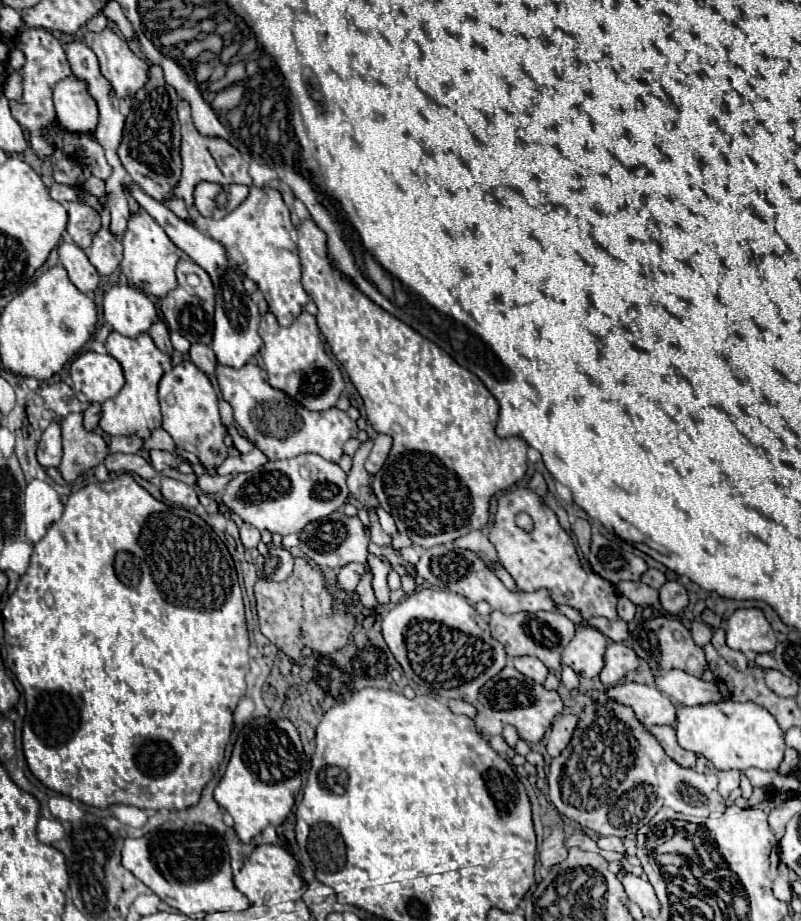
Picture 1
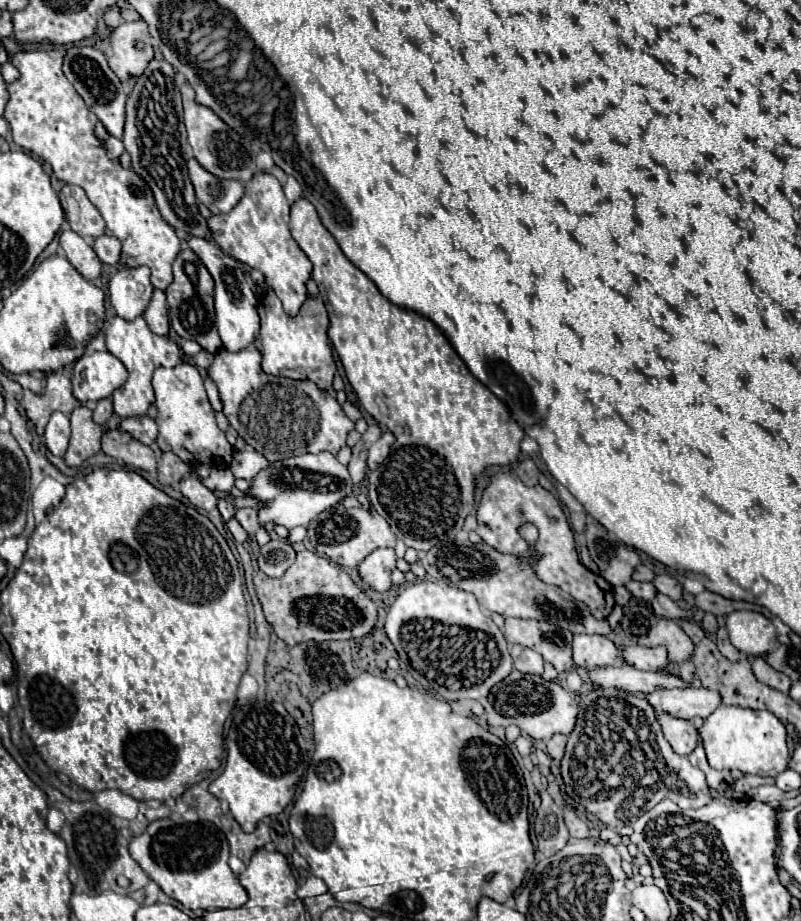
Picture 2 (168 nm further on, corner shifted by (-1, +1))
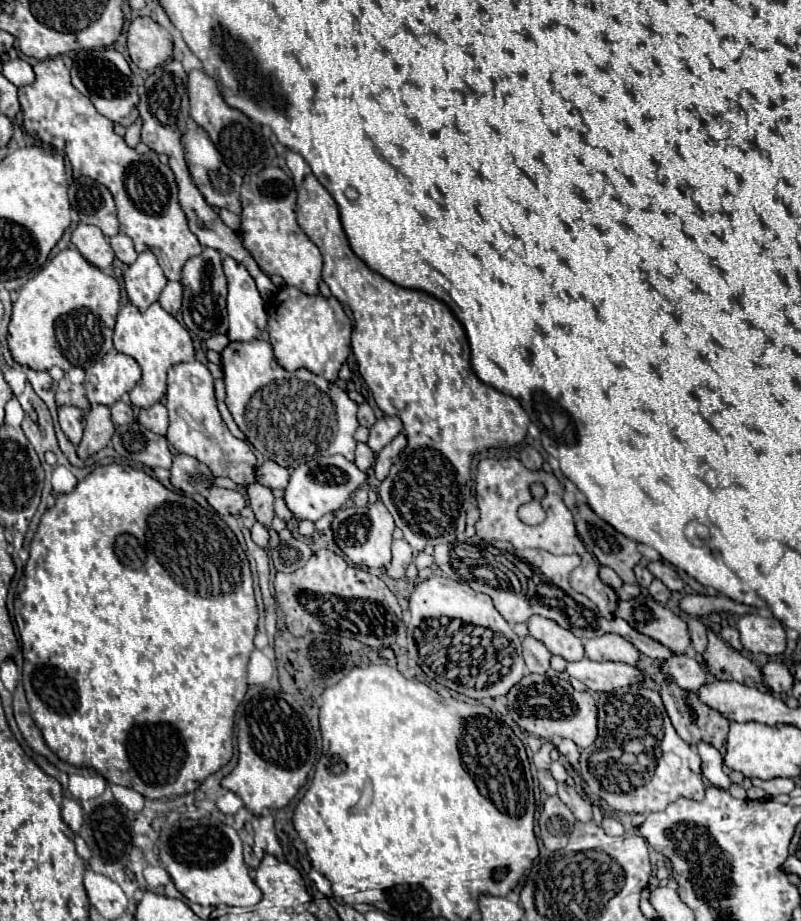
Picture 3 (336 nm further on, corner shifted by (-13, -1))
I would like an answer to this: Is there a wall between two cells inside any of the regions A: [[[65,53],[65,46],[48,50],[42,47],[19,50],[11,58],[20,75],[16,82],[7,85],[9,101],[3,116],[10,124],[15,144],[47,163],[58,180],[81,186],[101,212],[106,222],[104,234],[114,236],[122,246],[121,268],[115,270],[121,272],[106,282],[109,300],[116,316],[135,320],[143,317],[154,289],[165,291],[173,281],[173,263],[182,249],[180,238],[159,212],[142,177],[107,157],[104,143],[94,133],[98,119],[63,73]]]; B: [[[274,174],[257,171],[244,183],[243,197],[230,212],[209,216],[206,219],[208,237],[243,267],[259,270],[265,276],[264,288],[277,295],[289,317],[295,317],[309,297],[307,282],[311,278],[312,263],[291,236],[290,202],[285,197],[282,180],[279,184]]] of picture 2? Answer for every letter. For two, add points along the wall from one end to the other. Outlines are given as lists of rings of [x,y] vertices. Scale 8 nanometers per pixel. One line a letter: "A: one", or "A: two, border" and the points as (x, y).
A: two, border (121, 268), (124, 266), (137, 267), (143, 265), (150, 272), (149, 280), (153, 289)
B: one

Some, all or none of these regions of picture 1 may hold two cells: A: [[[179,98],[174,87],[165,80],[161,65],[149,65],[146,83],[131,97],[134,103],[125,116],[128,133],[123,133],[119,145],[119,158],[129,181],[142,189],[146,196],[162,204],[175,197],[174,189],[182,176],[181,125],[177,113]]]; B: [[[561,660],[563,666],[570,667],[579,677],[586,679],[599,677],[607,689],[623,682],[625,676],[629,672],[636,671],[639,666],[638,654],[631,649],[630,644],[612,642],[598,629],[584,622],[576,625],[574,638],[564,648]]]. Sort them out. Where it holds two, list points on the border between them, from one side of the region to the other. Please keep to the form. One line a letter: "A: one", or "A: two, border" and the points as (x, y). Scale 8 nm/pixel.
A: one
B: two, border (610, 641), (604, 651), (604, 663), (599, 676)

